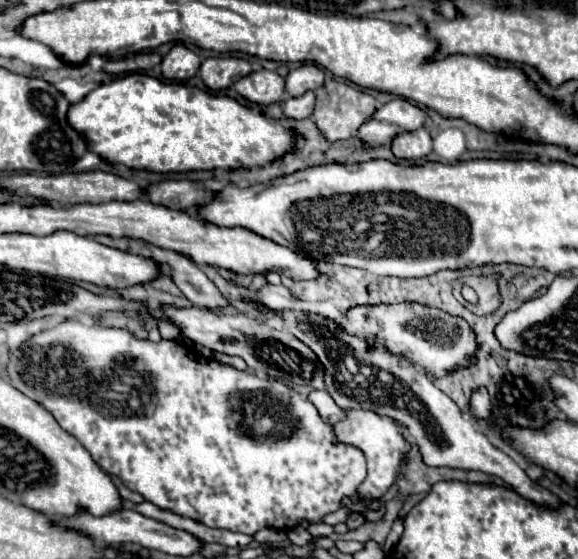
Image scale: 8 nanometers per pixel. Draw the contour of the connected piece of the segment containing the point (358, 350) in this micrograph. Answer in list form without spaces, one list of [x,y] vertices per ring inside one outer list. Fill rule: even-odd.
[[[284,310],[282,322],[296,338],[308,344],[324,364],[326,390],[336,400],[336,404],[346,410],[372,410],[378,416],[388,416],[396,424],[402,424],[414,438],[424,464],[482,470],[502,478],[524,498],[536,504],[560,504],[554,494],[534,484],[510,456],[498,450],[482,432],[478,432],[474,422],[462,414],[456,402],[444,396],[444,392],[440,392],[434,382],[424,376],[424,372],[416,372],[408,360],[392,356],[382,344],[374,344],[374,352],[370,352],[366,348],[366,340],[340,332],[332,320],[320,314]]]

